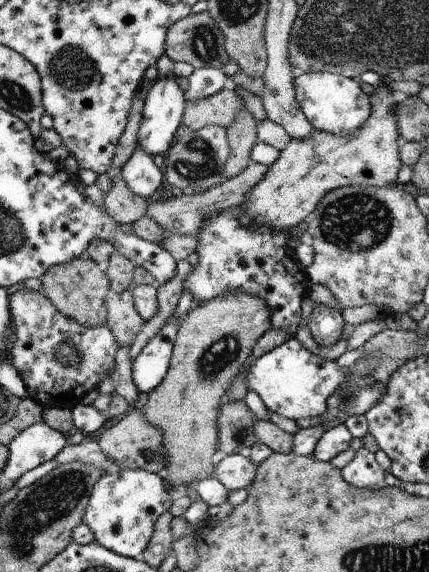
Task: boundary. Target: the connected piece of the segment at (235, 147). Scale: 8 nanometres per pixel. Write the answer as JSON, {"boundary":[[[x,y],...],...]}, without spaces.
{"boundary":[[[245,108],[239,113],[235,125],[226,127],[230,155],[224,166],[225,177],[228,180],[245,170],[252,161],[250,153],[258,142],[256,120]]]}

